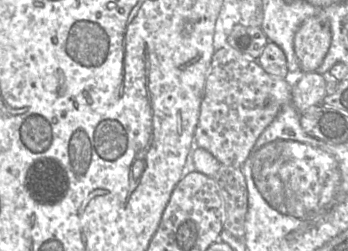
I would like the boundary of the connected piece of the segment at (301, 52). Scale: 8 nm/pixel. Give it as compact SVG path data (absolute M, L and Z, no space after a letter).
M324 16L307 18L295 33L293 46L300 70L313 72L321 65L331 43L331 29Z

